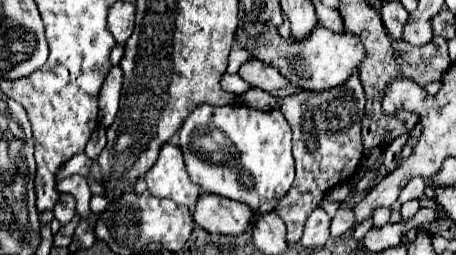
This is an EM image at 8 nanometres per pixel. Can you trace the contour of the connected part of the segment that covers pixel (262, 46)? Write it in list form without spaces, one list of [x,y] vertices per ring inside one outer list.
[[[241,18],[241,24],[235,32],[239,48],[247,50],[253,58],[273,66],[279,70],[283,78],[287,78],[293,86],[303,90],[327,90],[333,86],[339,86],[347,80],[347,76],[357,70],[357,64],[361,64],[365,56],[365,48],[359,40],[359,36],[351,32],[331,32],[321,22],[311,30],[311,34],[303,40],[281,38],[277,28],[263,28],[263,24],[247,24],[245,18]]]

